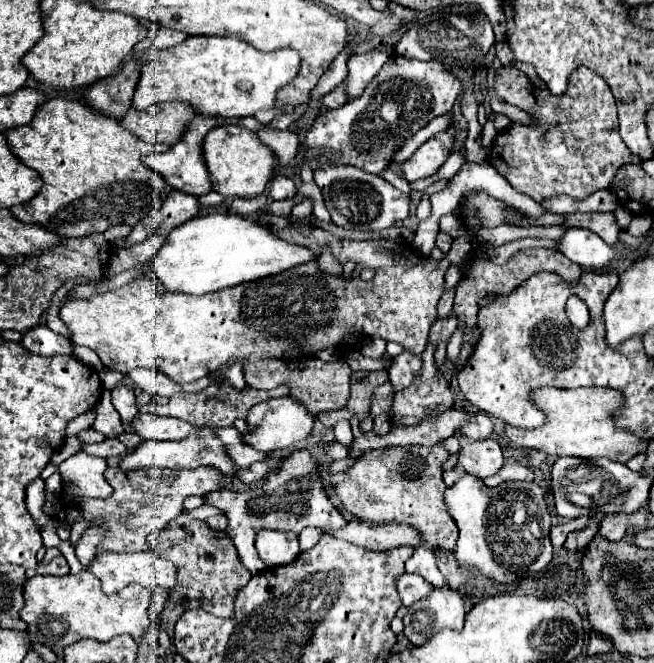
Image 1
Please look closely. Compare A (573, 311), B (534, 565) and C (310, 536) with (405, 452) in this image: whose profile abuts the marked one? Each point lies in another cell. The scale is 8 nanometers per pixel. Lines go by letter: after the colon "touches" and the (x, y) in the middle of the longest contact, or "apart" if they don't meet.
A: apart
B: touches (452, 518)
C: apart

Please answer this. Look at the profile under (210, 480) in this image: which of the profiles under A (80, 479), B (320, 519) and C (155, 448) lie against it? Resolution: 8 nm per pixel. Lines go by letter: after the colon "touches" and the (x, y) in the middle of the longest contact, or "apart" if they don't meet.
A: touches (100, 498)
B: touches (211, 491)
C: touches (170, 468)

